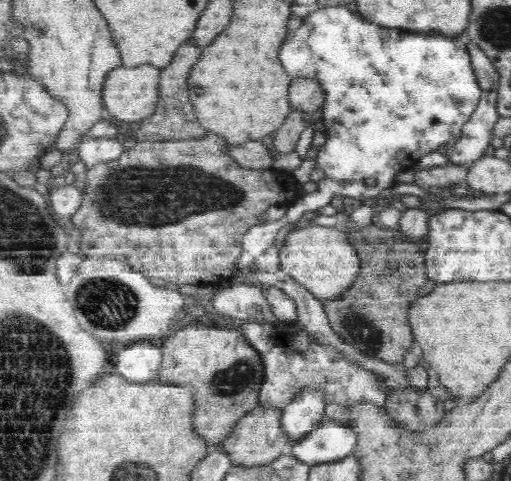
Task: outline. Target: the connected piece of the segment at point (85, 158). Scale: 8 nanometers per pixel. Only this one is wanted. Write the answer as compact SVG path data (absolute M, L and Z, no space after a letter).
M84 137L75 146L79 153L75 159L81 159L86 166L98 161L118 159L127 149L128 144L122 144L118 137Z

